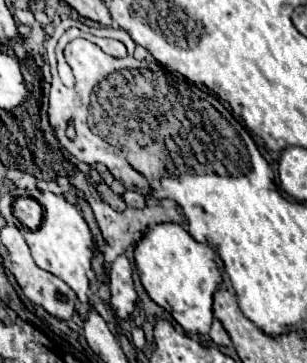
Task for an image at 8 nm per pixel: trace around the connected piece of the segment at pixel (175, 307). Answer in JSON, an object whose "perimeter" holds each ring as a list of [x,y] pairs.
{"perimeter":[[[167,222],[149,230],[135,246],[135,264],[143,288],[189,334],[207,334],[213,322],[213,294],[221,284],[223,260],[213,248],[197,242],[183,226]]]}

